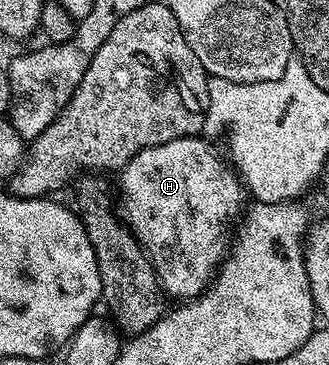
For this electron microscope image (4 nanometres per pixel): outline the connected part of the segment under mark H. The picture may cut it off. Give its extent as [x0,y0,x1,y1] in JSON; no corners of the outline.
[119,137,247,301]

